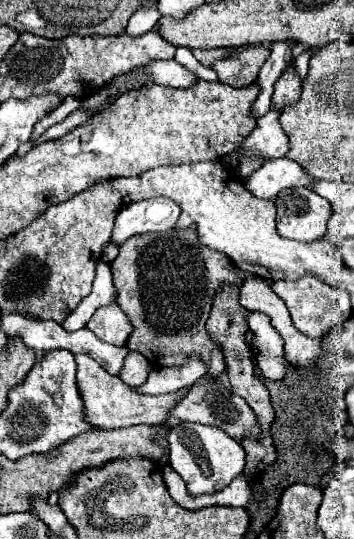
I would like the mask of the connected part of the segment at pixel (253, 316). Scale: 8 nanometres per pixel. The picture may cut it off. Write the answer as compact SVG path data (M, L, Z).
M250 311L246 315L246 323L254 333L252 349L256 355L256 363L262 369L262 375L272 381L282 381L286 377L288 359L284 353L284 341L274 331L268 315L260 311Z

